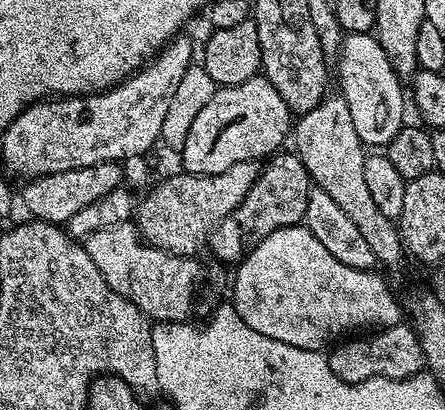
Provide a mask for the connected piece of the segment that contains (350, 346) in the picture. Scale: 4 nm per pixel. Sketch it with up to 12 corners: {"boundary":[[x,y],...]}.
{"boundary":[[401,322],[327,353],[346,384],[410,380],[425,367],[415,327]]}

